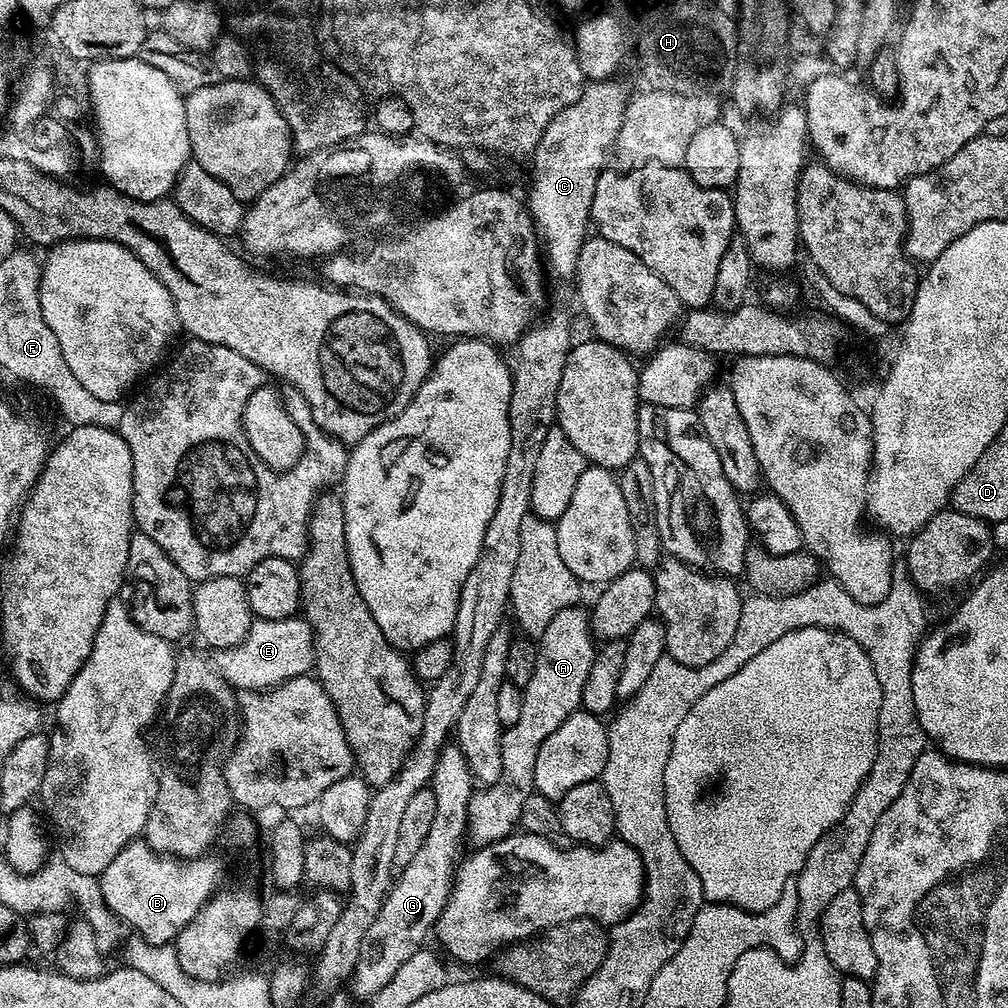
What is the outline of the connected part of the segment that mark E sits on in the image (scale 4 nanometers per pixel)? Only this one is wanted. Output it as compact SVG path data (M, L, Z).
M299 615L281 620L253 619L250 630L246 638L242 638L242 642L238 642L233 648L219 649L215 656L216 671L233 689L277 688L290 678L298 678L313 671L312 628Z

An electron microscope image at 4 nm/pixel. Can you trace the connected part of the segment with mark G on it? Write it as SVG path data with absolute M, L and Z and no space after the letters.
M455 742L445 744L438 754L430 787L435 809L426 839L422 841L418 854L399 869L378 910L378 918L374 918L374 926L370 926L370 930L366 930L366 938L362 938L362 950L350 979L350 992L357 1001L371 1000L382 986L386 986L386 982L390 982L390 978L394 978L398 966L402 966L410 954L425 947L424 939L430 936L430 930L435 929L436 920L448 901L454 883L454 861L461 855L460 847L464 840L466 844L468 807L474 791L472 771Z

